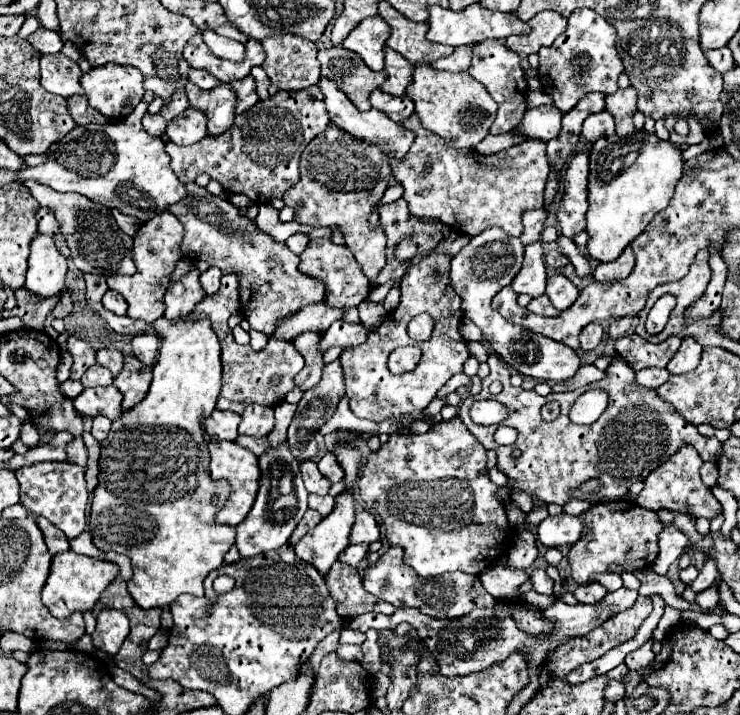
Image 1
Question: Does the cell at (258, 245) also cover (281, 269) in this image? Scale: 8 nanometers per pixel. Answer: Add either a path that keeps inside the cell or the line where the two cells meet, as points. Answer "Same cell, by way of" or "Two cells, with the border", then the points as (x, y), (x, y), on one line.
Same cell, by way of (273, 256)

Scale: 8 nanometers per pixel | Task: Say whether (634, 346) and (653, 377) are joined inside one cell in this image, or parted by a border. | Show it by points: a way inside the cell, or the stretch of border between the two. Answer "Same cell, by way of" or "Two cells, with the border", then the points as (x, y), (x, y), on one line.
Two cells, with the border (636, 372), (644, 368), (649, 368), (650, 366), (667, 368)

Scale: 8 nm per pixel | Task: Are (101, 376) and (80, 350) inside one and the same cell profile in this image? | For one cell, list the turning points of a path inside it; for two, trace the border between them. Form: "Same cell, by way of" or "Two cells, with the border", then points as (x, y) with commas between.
Two cells, with the border (80, 380), (81, 377), (85, 374), (85, 371), (87, 371), (89, 367), (92, 367), (94, 364), (96, 364)

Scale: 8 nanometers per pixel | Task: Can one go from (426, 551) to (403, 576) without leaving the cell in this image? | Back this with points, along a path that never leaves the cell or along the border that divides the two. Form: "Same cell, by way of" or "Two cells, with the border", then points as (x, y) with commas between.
Two cells, with the border (390, 547), (401, 547), (403, 549), (403, 561), (411, 569), (414, 569), (418, 576), (429, 578), (441, 576), (446, 572), (461, 571)

